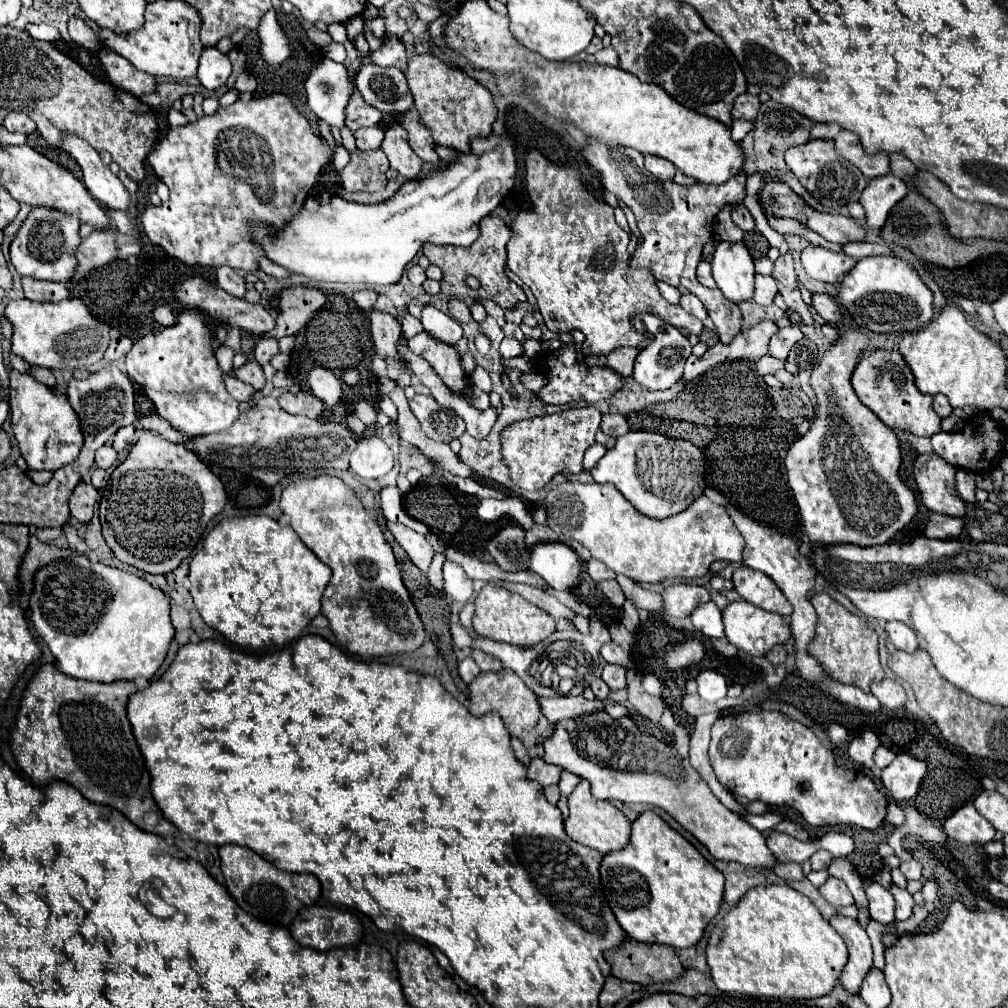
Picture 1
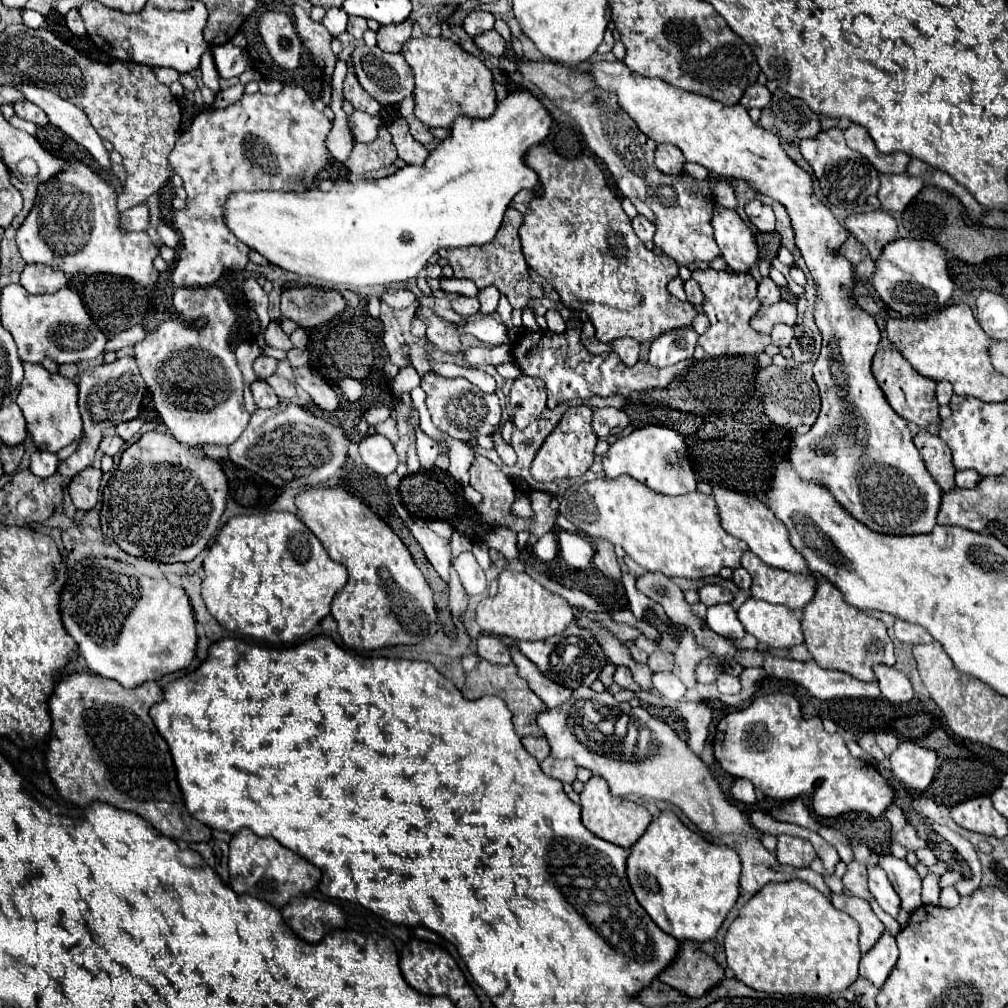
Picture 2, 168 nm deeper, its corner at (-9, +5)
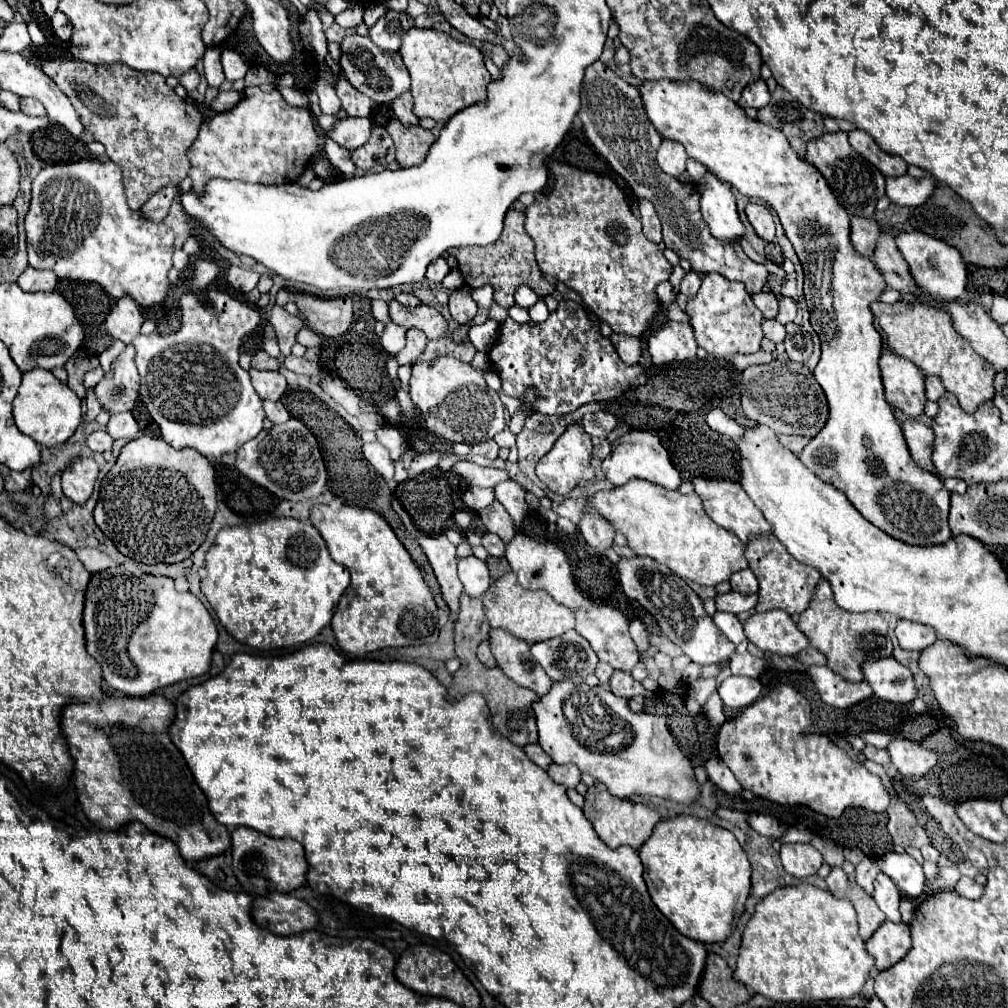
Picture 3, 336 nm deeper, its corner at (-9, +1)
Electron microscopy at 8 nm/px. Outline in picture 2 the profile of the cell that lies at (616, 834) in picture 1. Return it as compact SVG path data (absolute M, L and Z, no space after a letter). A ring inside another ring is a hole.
M591 777L585 785L585 789L581 791L581 819L583 819L583 825L593 835L629 849L645 833L645 827L651 823L653 817L643 805L637 805L629 799L611 795L603 777Z

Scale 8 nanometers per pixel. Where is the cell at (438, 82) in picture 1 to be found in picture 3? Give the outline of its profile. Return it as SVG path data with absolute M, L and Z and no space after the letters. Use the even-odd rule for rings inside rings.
M411 29L403 35L399 49L403 63L411 75L411 95L415 99L413 113L419 119L433 119L445 125L461 109L487 99L487 85L491 75L485 69L483 55L473 43L461 43L447 33L433 29Z

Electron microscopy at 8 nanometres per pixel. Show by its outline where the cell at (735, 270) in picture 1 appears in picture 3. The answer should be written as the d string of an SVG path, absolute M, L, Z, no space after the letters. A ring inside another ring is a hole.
M707 173L701 181L701 213L709 225L711 235L723 245L741 243L745 227L739 221L735 209L735 197L729 185L723 185L713 173Z

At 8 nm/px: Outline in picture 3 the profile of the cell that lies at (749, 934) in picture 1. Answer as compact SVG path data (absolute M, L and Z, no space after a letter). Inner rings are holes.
M813 885L779 887L763 897L751 915L737 957L733 979L747 985L773 1001L807 1001L807 999L847 999L861 991L873 967L871 955L865 951L865 941L857 935L857 915L849 901L833 897L829 891Z

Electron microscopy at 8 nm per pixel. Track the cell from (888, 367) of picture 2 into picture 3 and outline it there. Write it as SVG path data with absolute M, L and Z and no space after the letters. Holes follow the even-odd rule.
M883 353L879 367L887 403L913 419L921 417L927 403L923 373L911 361L895 353Z

